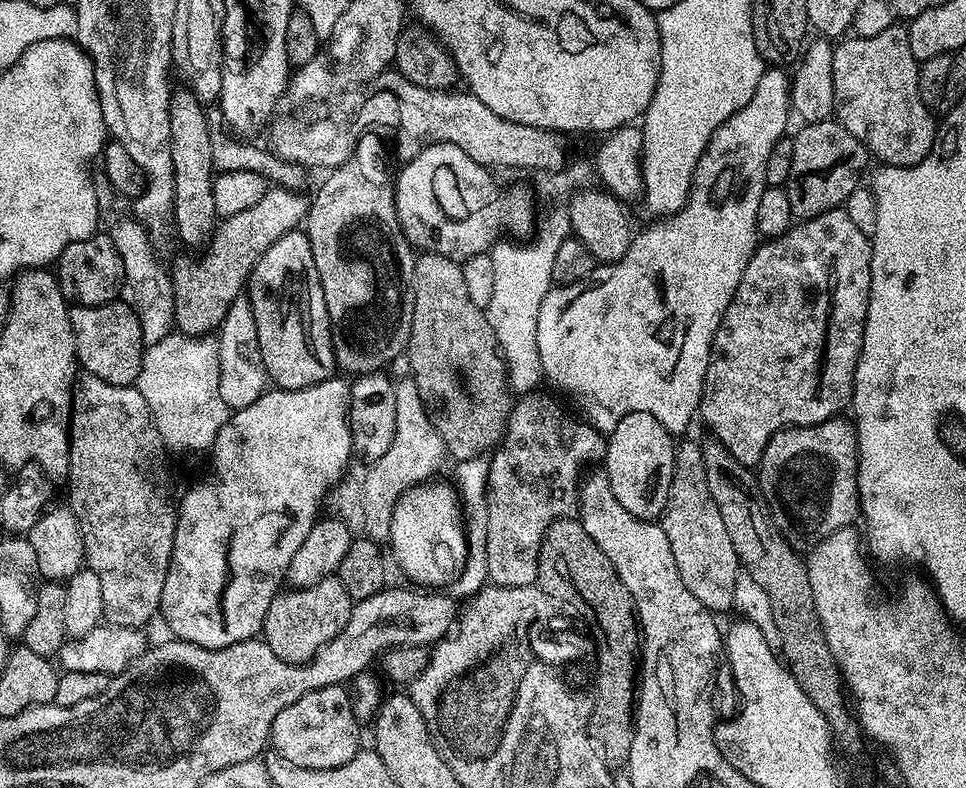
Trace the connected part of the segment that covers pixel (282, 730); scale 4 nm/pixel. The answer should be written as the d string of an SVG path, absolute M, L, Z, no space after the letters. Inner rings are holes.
M335 684L334 686L322 686L318 690L310 690L310 694L302 694L298 702L290 702L278 718L272 723L272 734L270 737L271 747L288 764L299 768L310 770L330 770L334 766L342 766L350 762L357 752L361 751L360 744L361 721L357 720L352 709L352 697L347 687Z

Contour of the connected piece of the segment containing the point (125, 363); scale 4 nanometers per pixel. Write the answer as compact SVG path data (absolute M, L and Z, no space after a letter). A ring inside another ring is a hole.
M113 302L102 306L76 306L69 311L68 317L79 367L87 375L102 378L102 382L110 382L114 386L135 385L146 347L138 314L134 314L128 304Z

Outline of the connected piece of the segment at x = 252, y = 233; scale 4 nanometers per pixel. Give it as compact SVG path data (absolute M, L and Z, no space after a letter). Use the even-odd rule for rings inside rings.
M269 187L257 204L242 214L221 219L212 239L199 253L197 260L184 256L170 268L172 282L172 319L175 327L186 336L206 336L215 333L234 298L246 288L252 267L270 250L278 238L297 231L305 223L309 197L299 191Z

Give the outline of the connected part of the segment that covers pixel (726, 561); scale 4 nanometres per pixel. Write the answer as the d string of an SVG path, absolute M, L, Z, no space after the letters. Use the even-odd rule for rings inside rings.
M683 440L677 443L674 454L674 482L662 517L664 533L670 541L670 550L674 550L674 562L678 562L678 574L682 574L686 590L690 590L702 606L714 614L721 614L734 605L734 586L742 574L740 559L734 550L734 542L730 542L722 514L718 514L718 502L710 498L700 444Z

